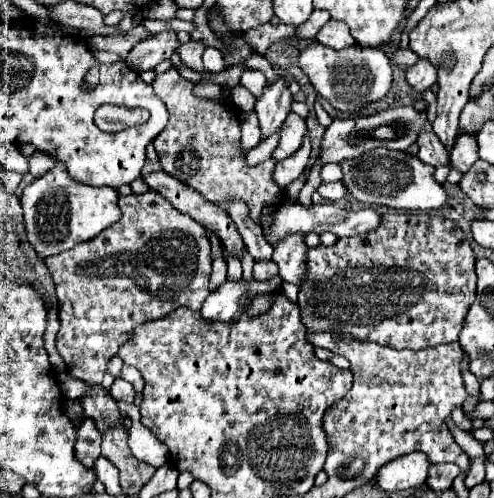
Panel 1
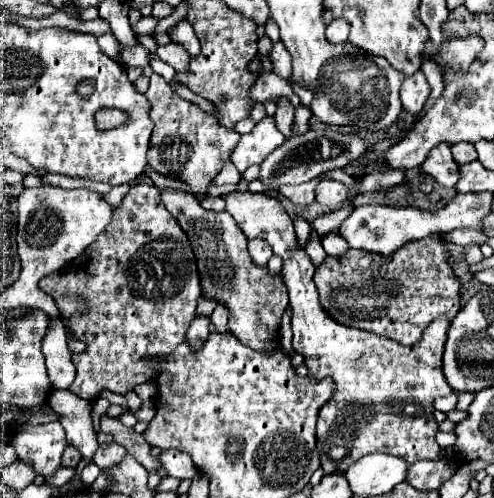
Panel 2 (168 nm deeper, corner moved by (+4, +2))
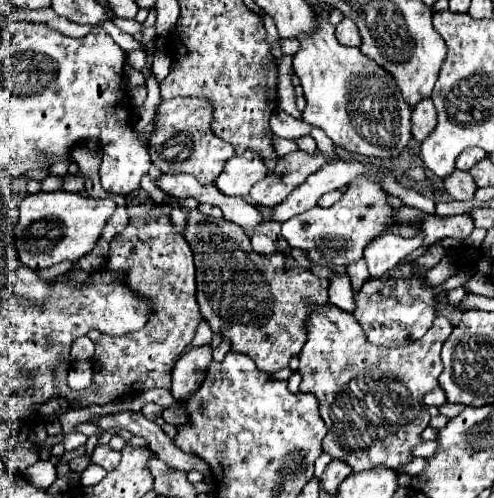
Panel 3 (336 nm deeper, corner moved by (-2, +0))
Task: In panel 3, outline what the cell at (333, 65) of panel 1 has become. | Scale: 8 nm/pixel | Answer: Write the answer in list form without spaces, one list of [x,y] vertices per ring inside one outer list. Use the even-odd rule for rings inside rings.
[[[314,7],[316,11],[316,29],[308,35],[298,35],[300,43],[298,53],[294,55],[294,71],[300,77],[300,85],[304,89],[304,97],[308,101],[302,119],[310,125],[316,125],[326,131],[326,135],[338,143],[340,147],[360,153],[366,157],[396,157],[408,145],[410,139],[410,105],[404,103],[398,85],[392,75],[378,67],[378,63],[366,59],[358,47],[344,47],[338,43],[334,35],[334,25],[330,23],[330,11]]]

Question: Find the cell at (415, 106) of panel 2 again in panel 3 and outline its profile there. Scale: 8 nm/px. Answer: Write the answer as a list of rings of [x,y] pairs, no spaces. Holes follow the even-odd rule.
[[[432,97],[420,99],[418,105],[412,109],[412,135],[420,143],[434,129],[434,125],[436,125],[436,109]]]

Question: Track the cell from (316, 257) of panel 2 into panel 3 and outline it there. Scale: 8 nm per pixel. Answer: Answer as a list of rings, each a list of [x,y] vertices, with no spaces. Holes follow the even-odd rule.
[[[334,275],[330,277],[330,303],[352,313],[354,311],[354,299],[352,299],[352,285],[348,275]]]

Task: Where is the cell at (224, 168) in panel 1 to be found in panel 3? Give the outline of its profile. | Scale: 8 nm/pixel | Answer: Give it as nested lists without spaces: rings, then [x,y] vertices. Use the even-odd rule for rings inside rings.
[[[178,97],[170,101],[162,101],[156,109],[154,131],[150,137],[150,157],[152,163],[166,175],[188,173],[194,175],[202,185],[214,183],[226,165],[226,159],[234,155],[234,147],[230,147],[224,139],[218,139],[214,131],[210,131],[212,123],[212,107],[206,99],[196,97]]]

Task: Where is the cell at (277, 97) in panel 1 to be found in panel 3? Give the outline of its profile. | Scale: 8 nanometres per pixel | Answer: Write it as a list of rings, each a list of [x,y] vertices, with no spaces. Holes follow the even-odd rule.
[[[244,151],[242,155],[234,155],[226,161],[226,167],[214,185],[224,195],[244,197],[256,181],[266,177],[266,173],[266,161],[256,151]]]

